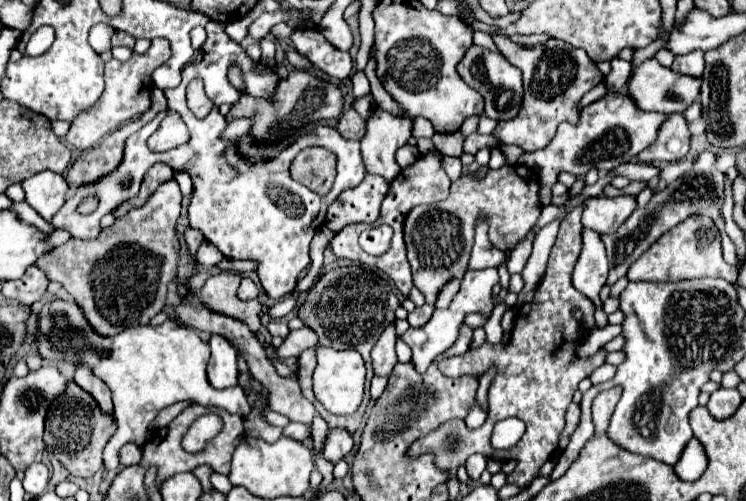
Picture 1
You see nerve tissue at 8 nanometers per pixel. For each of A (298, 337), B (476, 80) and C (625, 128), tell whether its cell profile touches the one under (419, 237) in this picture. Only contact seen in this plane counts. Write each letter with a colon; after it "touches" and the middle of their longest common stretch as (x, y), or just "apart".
A: apart
B: apart
C: touches (531, 168)

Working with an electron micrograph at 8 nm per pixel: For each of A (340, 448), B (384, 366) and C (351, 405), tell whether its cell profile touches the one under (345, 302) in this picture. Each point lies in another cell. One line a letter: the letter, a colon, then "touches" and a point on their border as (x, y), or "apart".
A: touches (341, 428)
B: touches (374, 345)
C: touches (315, 369)

